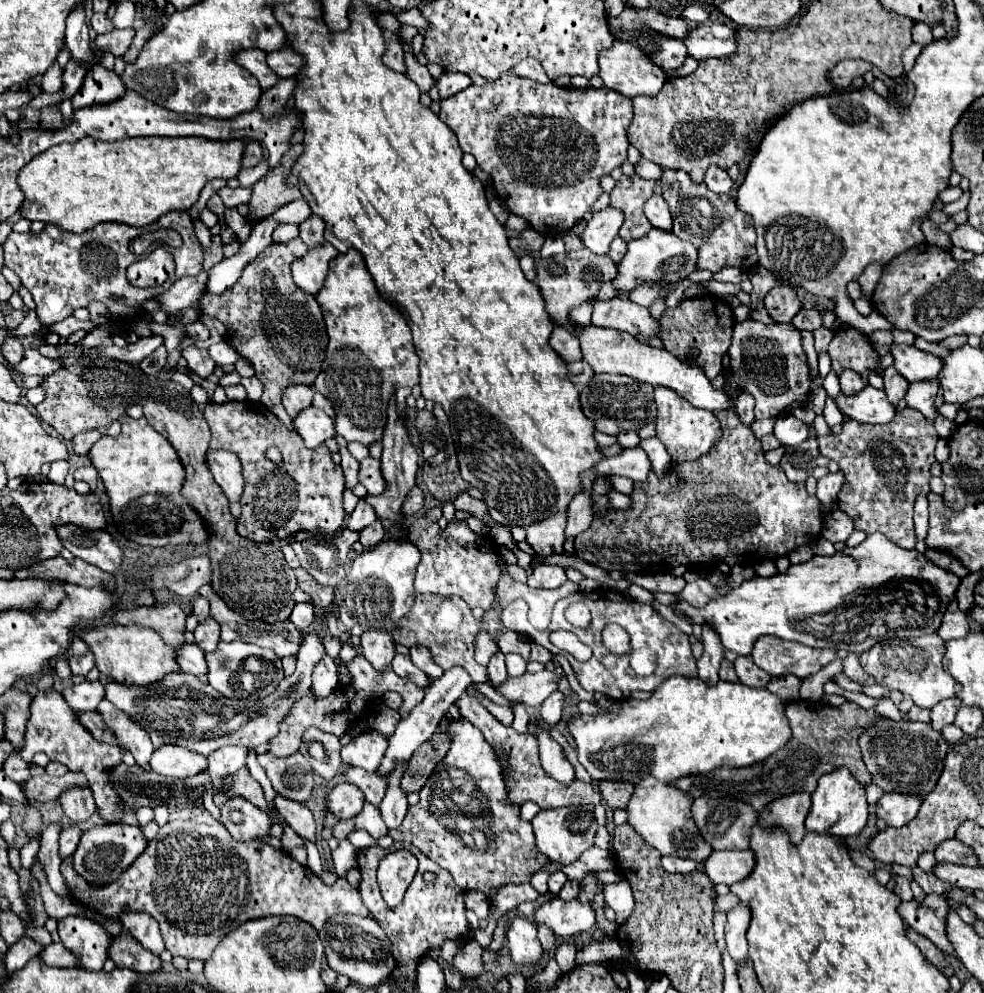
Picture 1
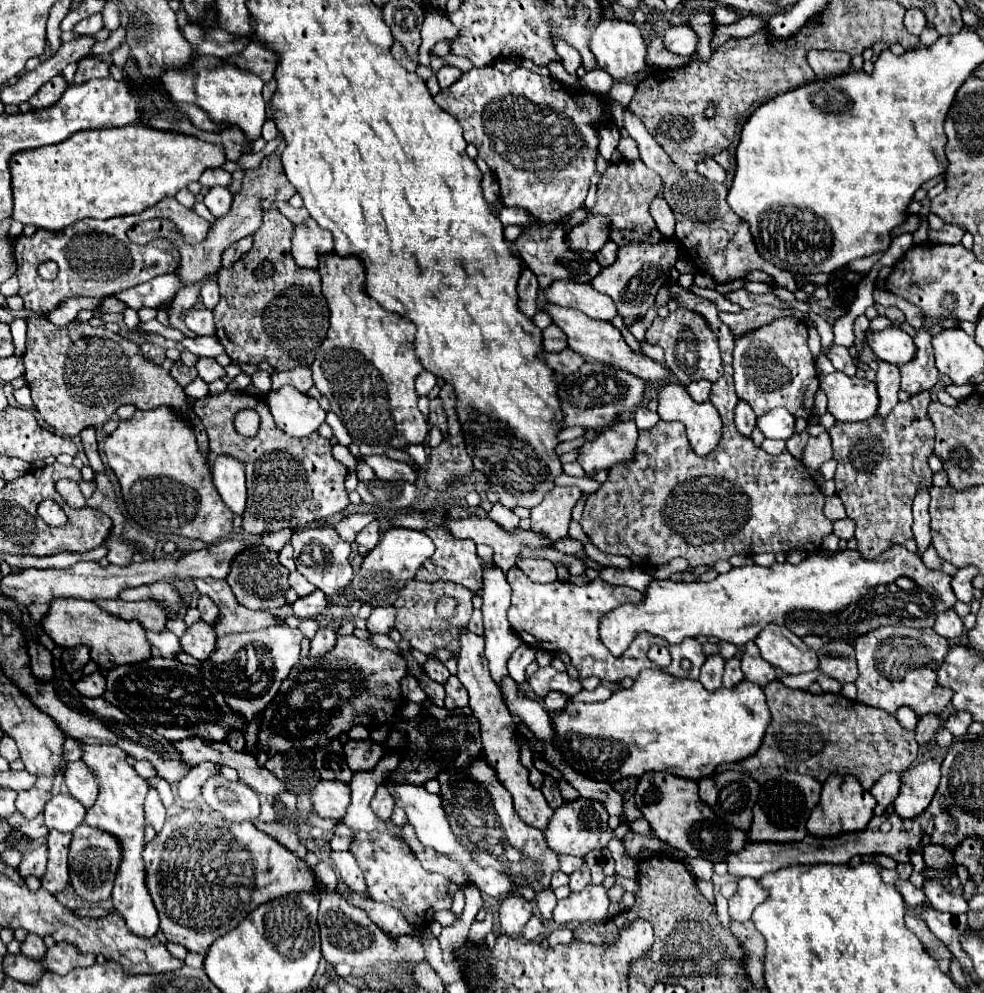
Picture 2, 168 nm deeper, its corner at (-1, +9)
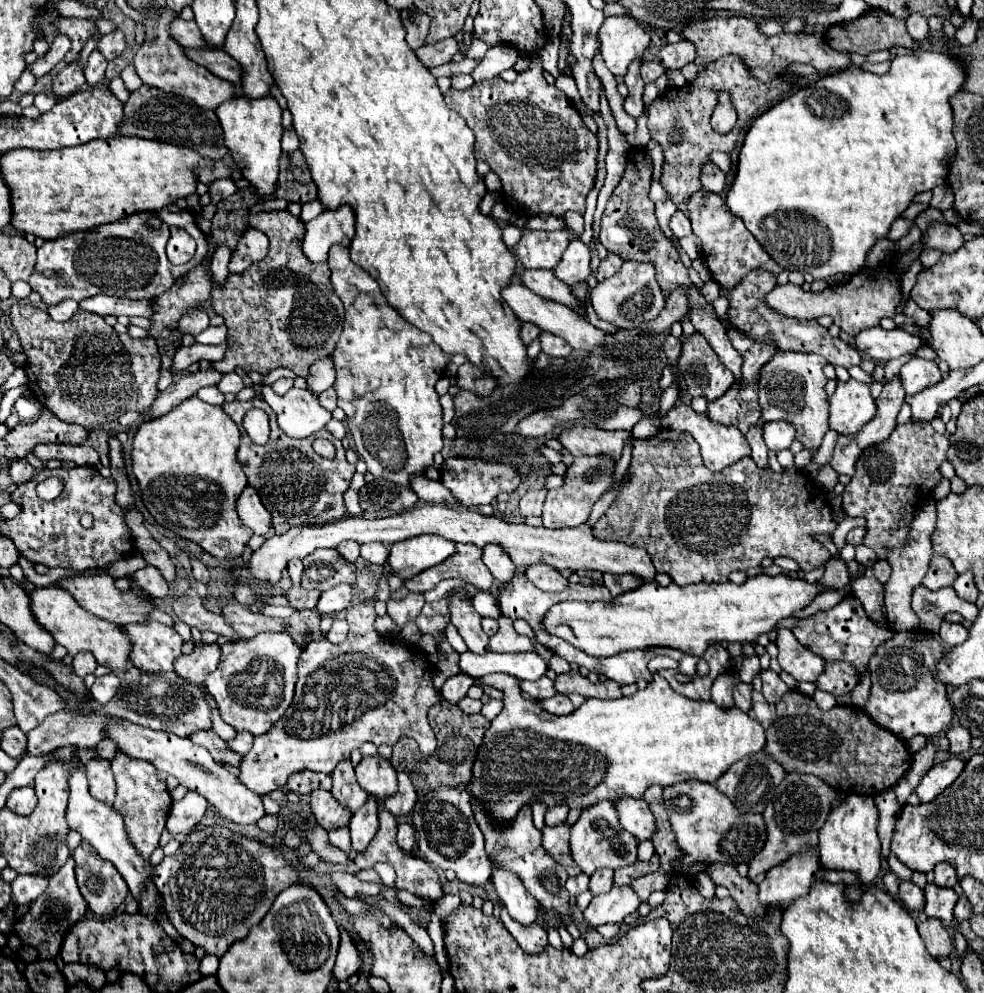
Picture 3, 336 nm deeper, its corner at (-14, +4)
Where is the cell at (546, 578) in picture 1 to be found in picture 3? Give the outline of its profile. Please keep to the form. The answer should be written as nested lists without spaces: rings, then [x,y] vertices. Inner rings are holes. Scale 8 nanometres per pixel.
[[[536,565],[536,567],[528,567],[528,571],[524,571],[524,575],[528,577],[528,581],[532,585],[536,585],[540,591],[548,591],[548,593],[556,593],[556,591],[564,591],[568,587],[568,579],[556,571],[550,569],[548,565]]]

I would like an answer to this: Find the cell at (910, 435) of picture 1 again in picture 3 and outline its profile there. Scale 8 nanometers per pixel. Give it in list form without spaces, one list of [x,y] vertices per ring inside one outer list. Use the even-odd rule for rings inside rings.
[[[906,423],[906,425],[896,427],[892,431],[892,435],[884,443],[878,443],[878,445],[866,449],[862,453],[862,457],[858,459],[856,475],[852,477],[852,481],[846,485],[846,489],[842,493],[842,509],[850,517],[860,515],[860,517],[866,519],[868,533],[866,533],[864,545],[872,547],[880,559],[884,559],[884,549],[900,547],[900,545],[904,545],[908,541],[908,531],[910,531],[910,523],[914,519],[916,507],[920,505],[922,499],[930,497],[930,491],[942,479],[938,467],[946,459],[948,447],[950,447],[948,437],[936,433],[930,423],[918,423],[918,425]]]

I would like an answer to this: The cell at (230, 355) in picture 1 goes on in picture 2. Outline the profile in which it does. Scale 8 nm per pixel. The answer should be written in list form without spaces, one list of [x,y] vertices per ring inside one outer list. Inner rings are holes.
[[[197,336],[197,338],[185,338],[183,340],[185,350],[197,354],[197,356],[219,356],[223,354],[223,346],[219,346],[219,340],[215,336]]]

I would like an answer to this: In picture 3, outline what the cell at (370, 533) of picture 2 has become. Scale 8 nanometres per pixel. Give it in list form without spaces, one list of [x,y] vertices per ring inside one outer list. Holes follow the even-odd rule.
[[[364,543],[360,545],[360,557],[368,563],[382,565],[388,559],[388,549],[382,543]]]

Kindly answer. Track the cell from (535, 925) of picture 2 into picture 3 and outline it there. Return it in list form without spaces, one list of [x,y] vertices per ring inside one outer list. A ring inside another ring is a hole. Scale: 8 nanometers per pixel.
[[[500,909],[500,921],[508,929],[508,933],[516,939],[516,943],[522,947],[522,951],[538,953],[544,951],[544,947],[548,945],[546,929],[542,929],[538,923],[530,923],[530,925],[516,923],[504,909]]]

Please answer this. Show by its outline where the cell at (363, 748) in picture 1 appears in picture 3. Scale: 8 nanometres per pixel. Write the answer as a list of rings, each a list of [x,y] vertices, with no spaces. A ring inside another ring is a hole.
[[[380,755],[362,757],[360,765],[356,767],[356,779],[360,787],[364,787],[370,795],[376,795],[380,801],[394,795],[398,789],[394,767]]]

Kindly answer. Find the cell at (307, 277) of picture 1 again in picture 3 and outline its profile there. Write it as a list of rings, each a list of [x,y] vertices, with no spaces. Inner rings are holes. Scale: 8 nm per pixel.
[[[344,205],[336,211],[326,209],[320,217],[308,221],[302,247],[310,261],[322,263],[328,259],[328,249],[334,243],[348,247],[352,237],[354,237],[354,211],[348,205]]]

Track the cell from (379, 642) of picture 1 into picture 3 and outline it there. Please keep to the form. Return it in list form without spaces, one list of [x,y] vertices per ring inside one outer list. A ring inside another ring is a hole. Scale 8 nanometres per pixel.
[[[410,593],[398,601],[388,601],[388,615],[398,627],[404,627],[408,621],[414,621],[420,615],[420,609],[424,605],[424,595]]]

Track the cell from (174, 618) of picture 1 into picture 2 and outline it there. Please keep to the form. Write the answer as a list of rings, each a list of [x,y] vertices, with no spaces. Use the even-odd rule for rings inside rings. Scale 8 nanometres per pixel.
[[[121,598],[115,600],[97,600],[105,612],[115,614],[123,620],[137,620],[145,630],[165,630],[167,624],[167,612],[157,600],[139,600],[139,602],[125,602]]]

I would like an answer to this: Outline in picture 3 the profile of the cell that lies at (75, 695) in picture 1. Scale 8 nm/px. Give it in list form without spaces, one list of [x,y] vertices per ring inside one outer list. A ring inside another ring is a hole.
[[[108,673],[108,675],[104,675],[104,677],[96,677],[94,685],[90,687],[90,695],[92,695],[98,703],[106,705],[106,703],[116,695],[118,685],[120,685],[120,679],[118,679],[114,673]]]

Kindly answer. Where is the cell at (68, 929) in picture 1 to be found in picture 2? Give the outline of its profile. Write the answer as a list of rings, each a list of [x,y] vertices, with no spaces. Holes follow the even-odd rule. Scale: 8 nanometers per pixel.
[[[69,942],[55,944],[53,948],[49,948],[49,952],[45,956],[47,970],[51,970],[55,974],[67,974],[73,968],[91,966],[91,964],[95,964],[95,956],[75,950],[75,946],[71,946]]]

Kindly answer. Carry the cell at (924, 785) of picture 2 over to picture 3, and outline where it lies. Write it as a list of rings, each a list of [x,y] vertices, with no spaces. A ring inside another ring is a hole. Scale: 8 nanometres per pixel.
[[[952,757],[948,761],[942,761],[938,765],[934,765],[924,779],[920,781],[920,785],[916,787],[918,797],[922,799],[922,803],[932,801],[936,795],[940,795],[950,783],[956,781],[956,777],[960,775],[960,771],[966,767],[966,761],[960,757]]]

